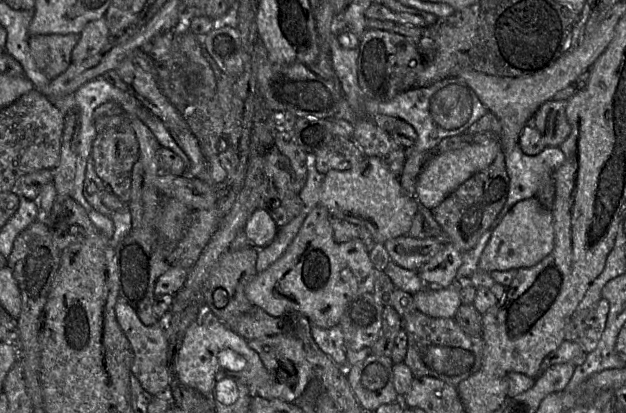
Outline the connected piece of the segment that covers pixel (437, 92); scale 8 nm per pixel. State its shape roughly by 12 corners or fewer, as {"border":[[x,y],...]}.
{"border":[[458,77],[365,99],[370,117],[413,127],[406,156],[462,134],[488,112]]}

